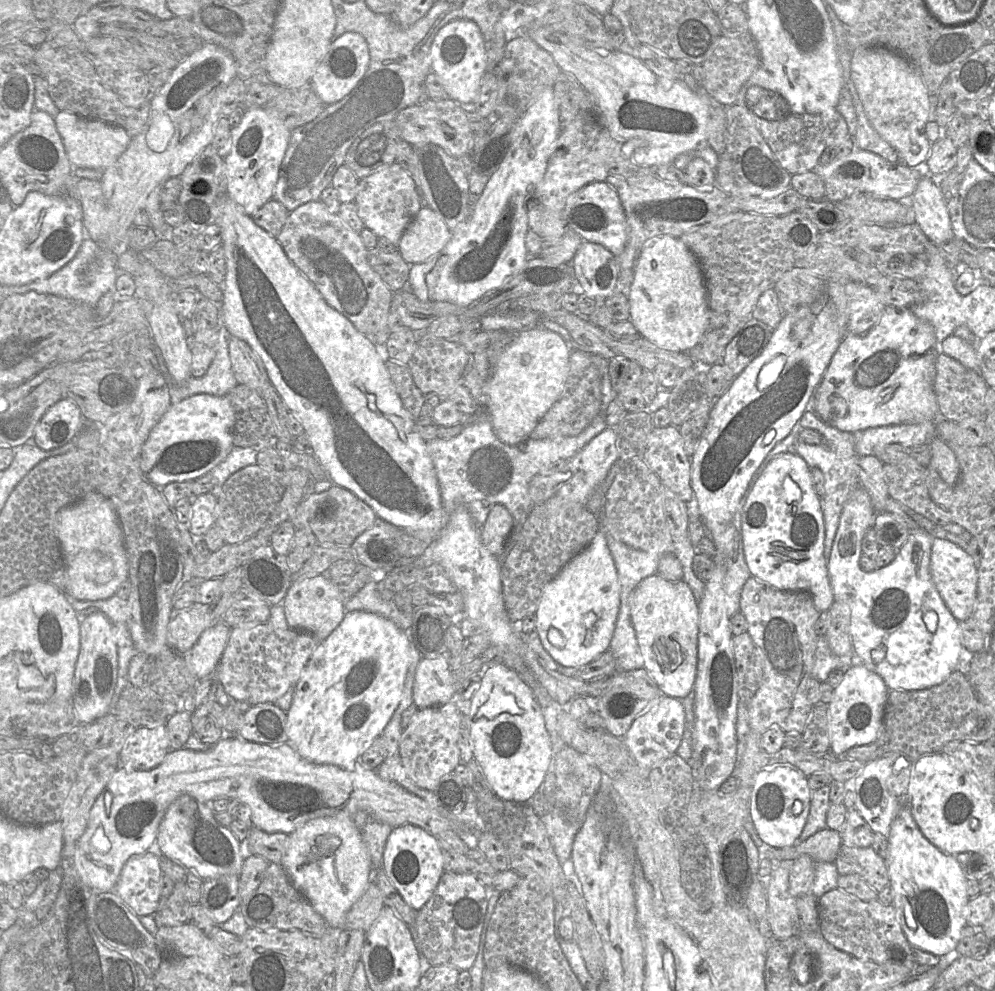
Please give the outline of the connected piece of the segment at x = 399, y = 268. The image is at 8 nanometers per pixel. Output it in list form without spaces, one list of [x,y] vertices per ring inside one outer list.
[[[376,247],[367,250],[370,267],[380,276],[386,286],[395,293],[407,287],[410,265],[397,252],[385,252]]]

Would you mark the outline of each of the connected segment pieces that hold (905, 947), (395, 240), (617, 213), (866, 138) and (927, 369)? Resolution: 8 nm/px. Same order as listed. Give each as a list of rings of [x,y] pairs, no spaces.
[[[839,888],[826,892],[817,900],[817,903],[818,931],[835,948],[861,960],[916,971],[918,965],[912,954],[912,946],[902,930],[892,905],[885,906],[878,900],[863,901]]]
[[[396,163],[359,180],[354,203],[364,226],[378,238],[386,238],[397,247],[404,231],[421,208],[415,186],[412,176]]]
[[[592,182],[566,200],[566,229],[575,232],[584,241],[597,243],[619,257],[627,243],[627,219],[616,191],[606,182]]]
[[[849,90],[857,115],[857,130],[853,139],[855,147],[861,150],[875,153],[890,163],[898,163],[897,151],[885,141],[870,124],[861,100],[854,90]]]
[[[887,307],[880,320],[864,335],[846,334],[838,349],[834,353],[813,400],[812,409],[823,421],[830,423],[835,428],[845,432],[857,432],[866,428],[892,424],[916,424],[924,421],[938,421],[941,417],[939,405],[934,390],[936,376],[936,358],[938,344],[932,325],[918,318],[909,307]]]

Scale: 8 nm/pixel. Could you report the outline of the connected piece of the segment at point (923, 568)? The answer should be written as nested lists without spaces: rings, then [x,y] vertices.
[[[862,486],[854,488],[845,503],[839,519],[839,526],[833,542],[830,558],[828,560],[828,574],[831,587],[834,593],[834,601],[845,602],[850,609],[850,636],[853,645],[854,655],[859,657],[861,664],[874,671],[882,677],[889,690],[915,691],[923,690],[944,682],[958,667],[964,656],[973,655],[963,646],[960,638],[959,621],[952,615],[947,608],[942,597],[937,591],[930,573],[930,560],[932,552],[932,543],[934,537],[924,529],[911,531],[908,540],[897,551],[896,558],[887,566],[876,569],[872,572],[865,572],[860,567],[860,557],[862,556],[862,540],[867,530],[874,526],[874,517],[876,511],[873,507],[869,493]]]

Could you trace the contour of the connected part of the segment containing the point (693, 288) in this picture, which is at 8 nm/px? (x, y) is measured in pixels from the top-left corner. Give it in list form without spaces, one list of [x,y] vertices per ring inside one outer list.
[[[659,235],[645,242],[629,293],[629,314],[641,337],[668,351],[688,352],[707,332],[709,310],[703,273],[680,238]]]

